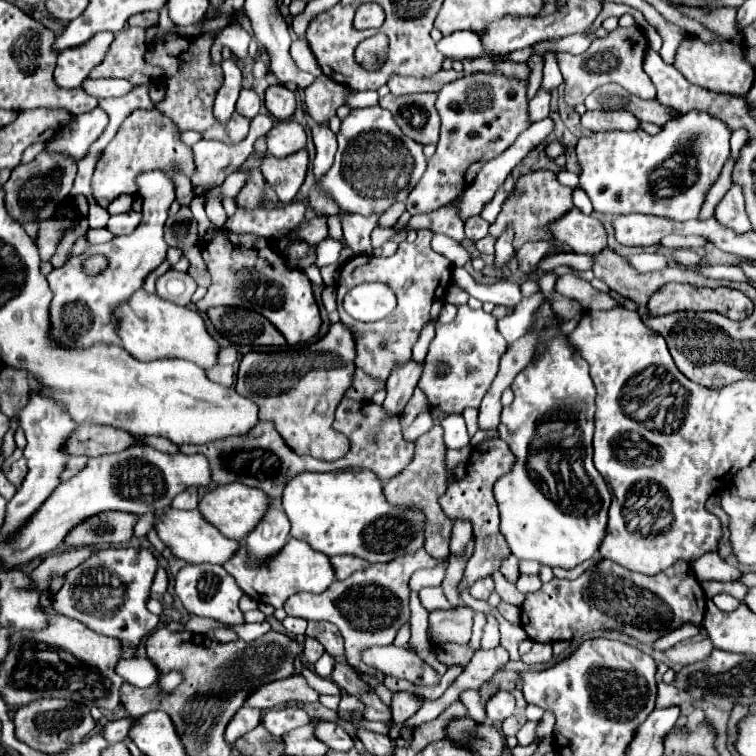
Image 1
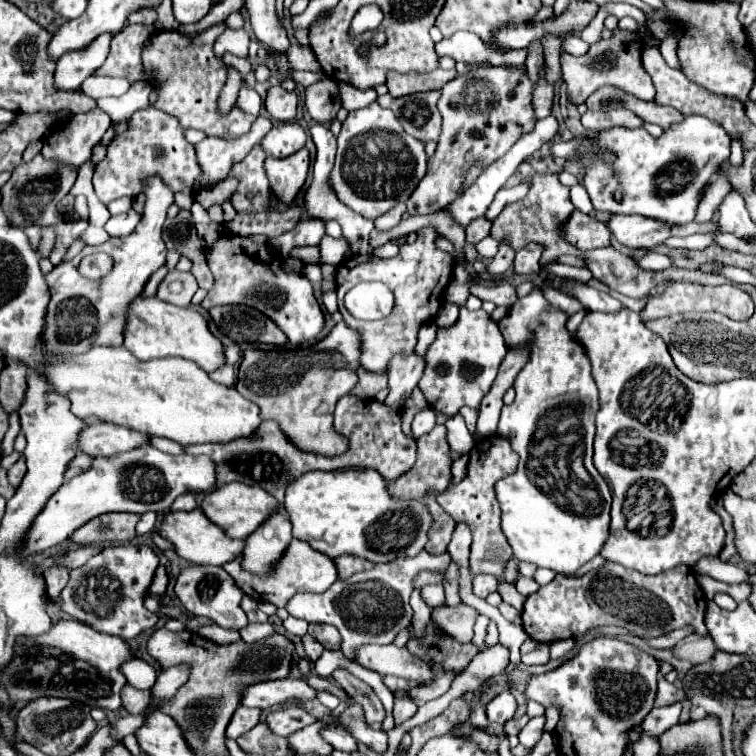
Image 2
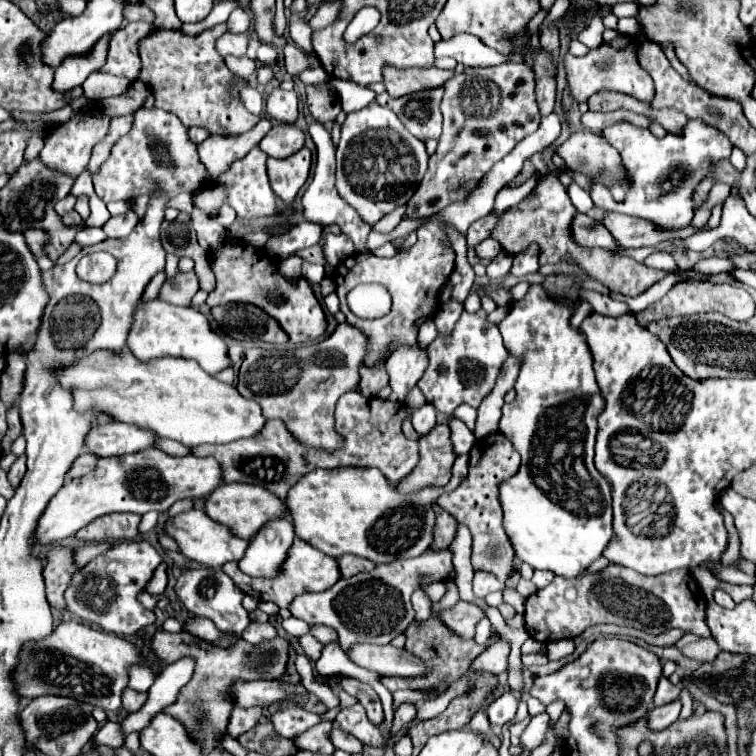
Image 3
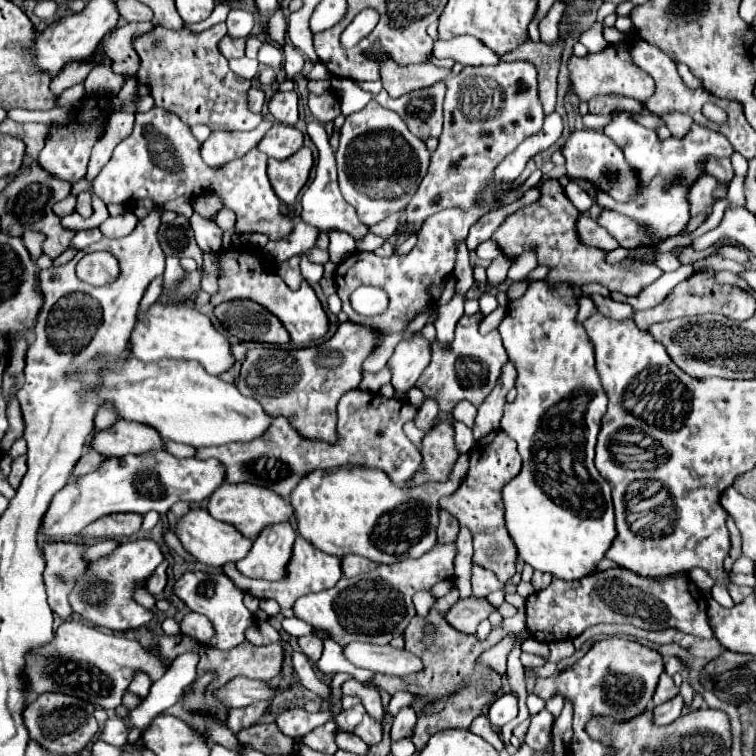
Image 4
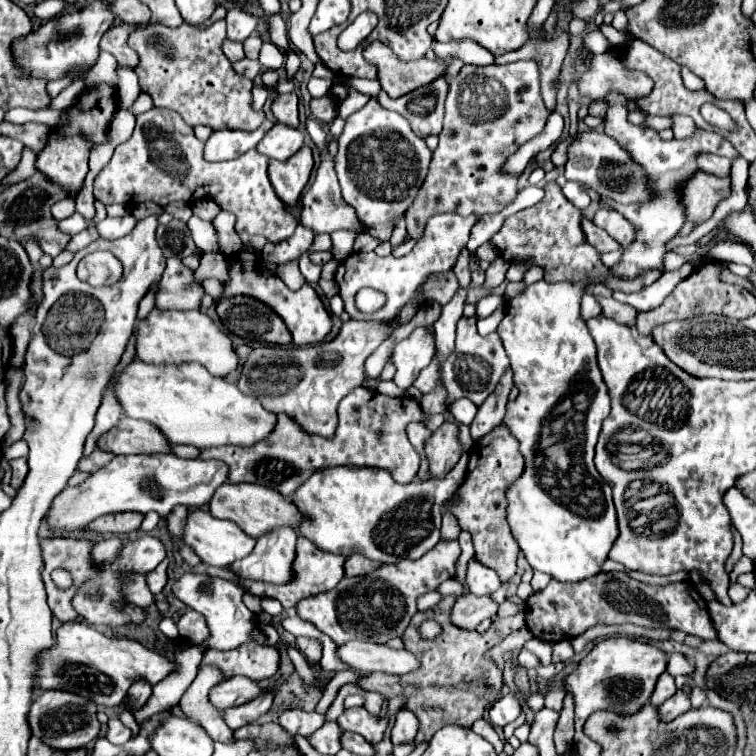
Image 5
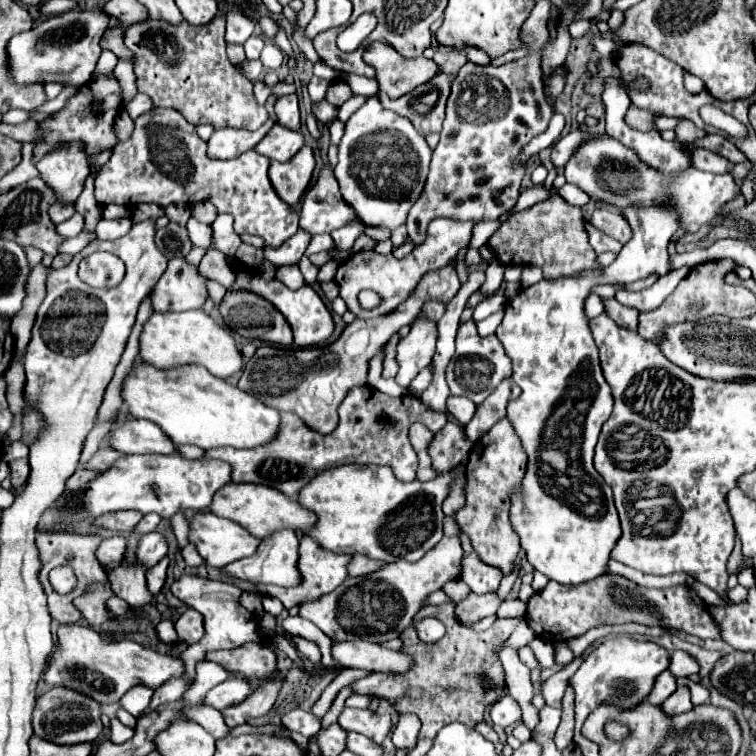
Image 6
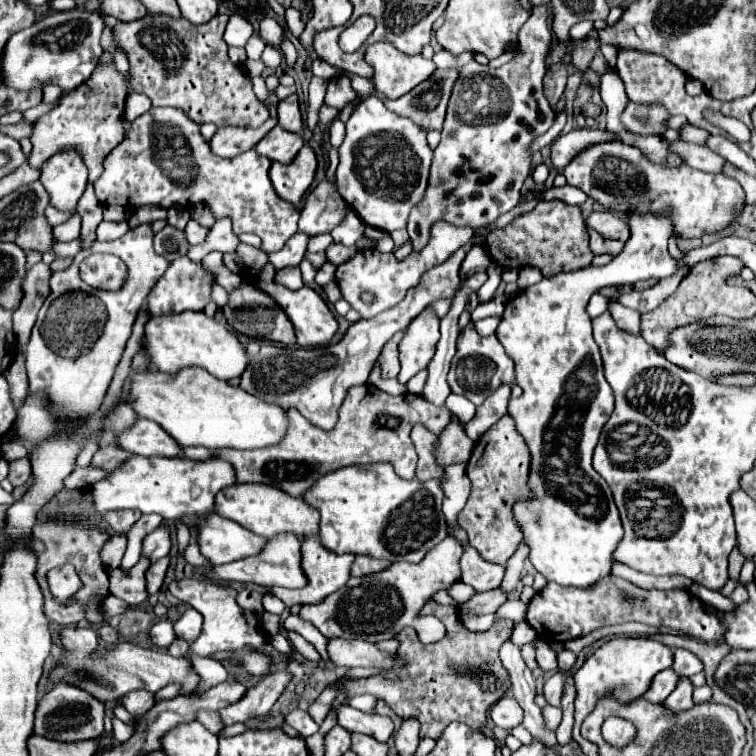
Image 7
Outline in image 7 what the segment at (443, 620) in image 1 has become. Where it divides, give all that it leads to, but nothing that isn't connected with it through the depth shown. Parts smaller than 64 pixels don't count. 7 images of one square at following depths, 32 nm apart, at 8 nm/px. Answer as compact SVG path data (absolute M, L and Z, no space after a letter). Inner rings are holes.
M502 588L496 590L488 590L482 594L472 596L468 602L464 602L462 606L458 606L462 618L466 618L466 614L496 614L496 610L508 600L508 594Z

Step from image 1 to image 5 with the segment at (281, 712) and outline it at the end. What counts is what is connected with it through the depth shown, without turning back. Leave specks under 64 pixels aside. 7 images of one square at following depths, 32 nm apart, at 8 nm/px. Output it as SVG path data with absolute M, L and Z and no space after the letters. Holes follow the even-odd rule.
M300 708L288 710L280 716L280 726L284 730L288 730L290 734L302 734L302 736L310 736L312 732L316 732L320 726L324 724L324 716L316 714L316 712L304 712Z

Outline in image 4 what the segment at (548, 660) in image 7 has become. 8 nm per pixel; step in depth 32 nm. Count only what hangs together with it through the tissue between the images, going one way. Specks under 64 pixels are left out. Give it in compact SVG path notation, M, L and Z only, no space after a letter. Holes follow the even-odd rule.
M528 638L528 640L522 644L522 650L524 650L524 652L530 652L530 654L536 654L536 656L542 656L542 658L548 662L550 648L548 648L548 644L544 644L544 642L538 642L538 640L534 640L534 638Z

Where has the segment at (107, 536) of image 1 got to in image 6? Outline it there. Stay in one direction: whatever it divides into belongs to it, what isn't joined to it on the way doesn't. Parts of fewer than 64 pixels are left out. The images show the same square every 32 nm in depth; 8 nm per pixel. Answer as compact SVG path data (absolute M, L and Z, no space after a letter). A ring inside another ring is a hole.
M128 510L128 512L110 512L98 520L102 520L102 526L108 530L114 530L118 534L130 534L132 528L140 522L140 518L142 518L140 512Z

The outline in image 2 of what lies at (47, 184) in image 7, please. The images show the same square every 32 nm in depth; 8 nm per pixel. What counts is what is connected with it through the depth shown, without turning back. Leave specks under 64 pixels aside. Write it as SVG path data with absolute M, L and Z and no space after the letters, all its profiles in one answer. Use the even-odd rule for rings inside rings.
M100 108L86 114L74 114L68 122L58 124L50 136L46 136L42 156L78 172L80 166L90 160L94 144L102 140L110 124L110 116Z

